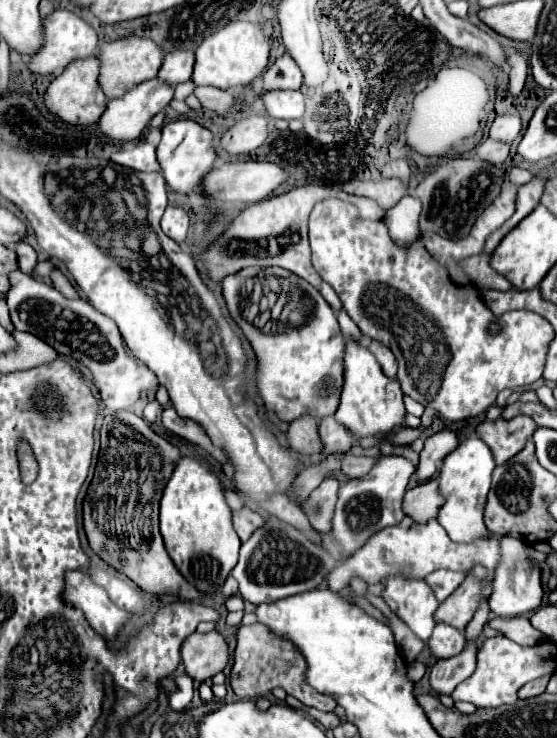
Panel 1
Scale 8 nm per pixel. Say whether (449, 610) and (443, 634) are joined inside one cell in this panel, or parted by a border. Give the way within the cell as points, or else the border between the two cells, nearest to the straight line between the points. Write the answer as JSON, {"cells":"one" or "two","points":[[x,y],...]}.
{"cells":"two","points":[[437,624],[447,623],[451,624],[451,626],[455,627],[456,629],[465,630]]}

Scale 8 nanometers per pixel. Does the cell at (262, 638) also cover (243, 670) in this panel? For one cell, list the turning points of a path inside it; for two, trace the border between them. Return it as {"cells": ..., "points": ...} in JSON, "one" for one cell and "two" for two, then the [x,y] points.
{"cells":"one","points":[[253,656]]}

